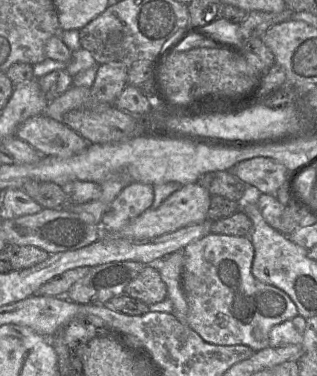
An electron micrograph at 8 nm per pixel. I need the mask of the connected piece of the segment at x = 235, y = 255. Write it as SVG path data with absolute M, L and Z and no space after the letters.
M209 233L183 250L182 287L188 302L187 325L208 343L222 346L246 345L254 352L269 347L269 334L278 324L299 313L292 299L281 289L256 279L251 271L254 247L249 237Z

